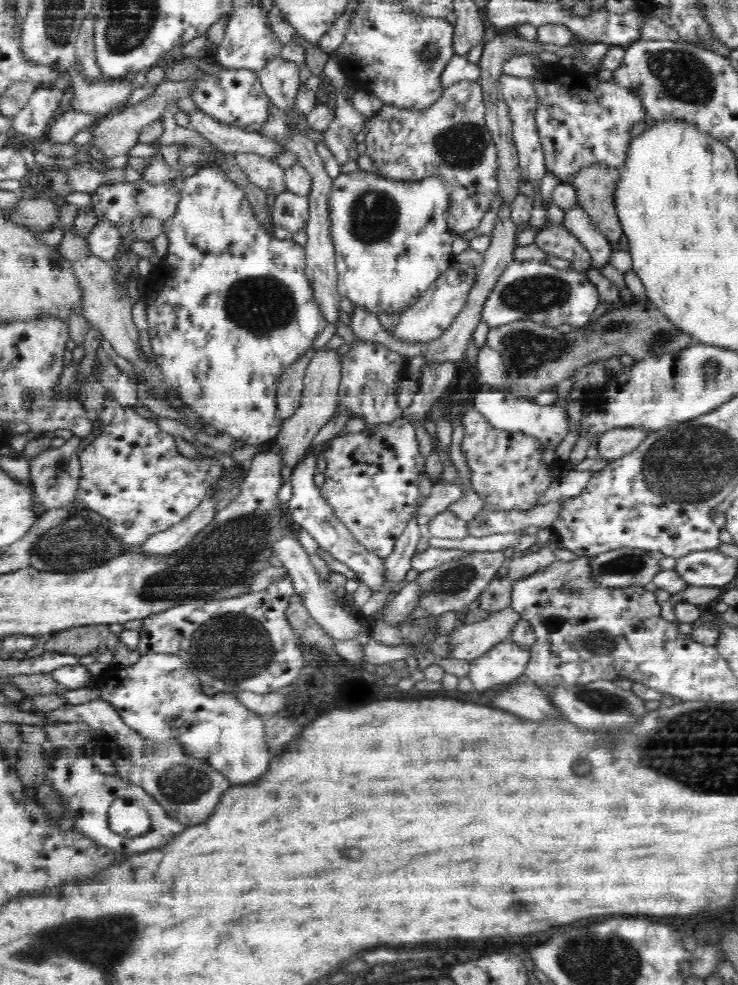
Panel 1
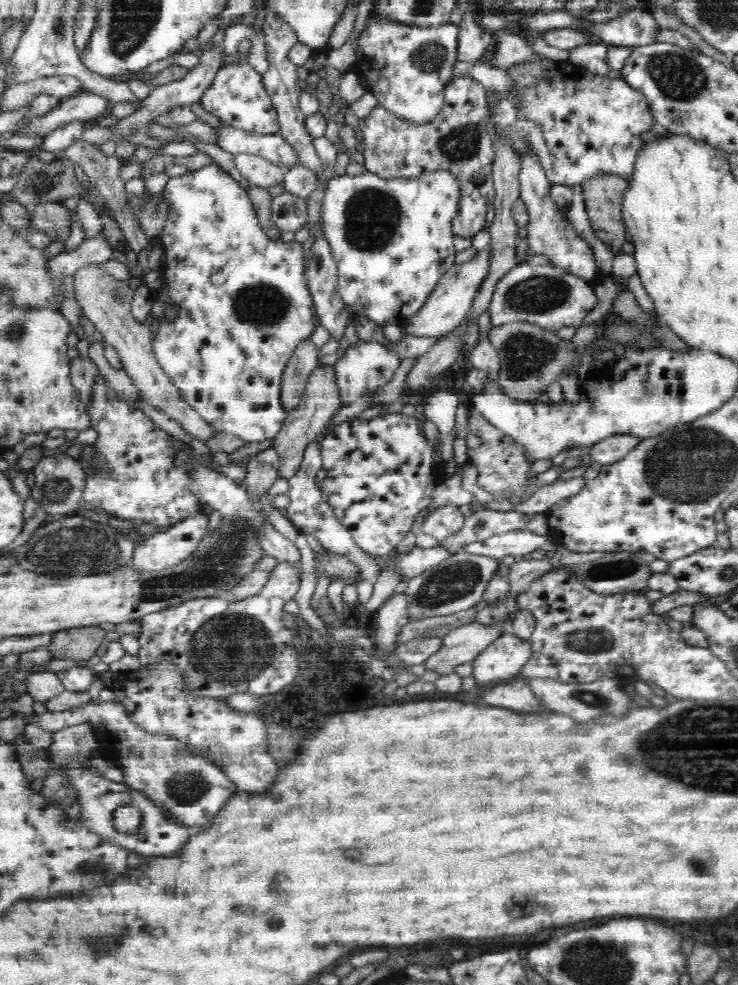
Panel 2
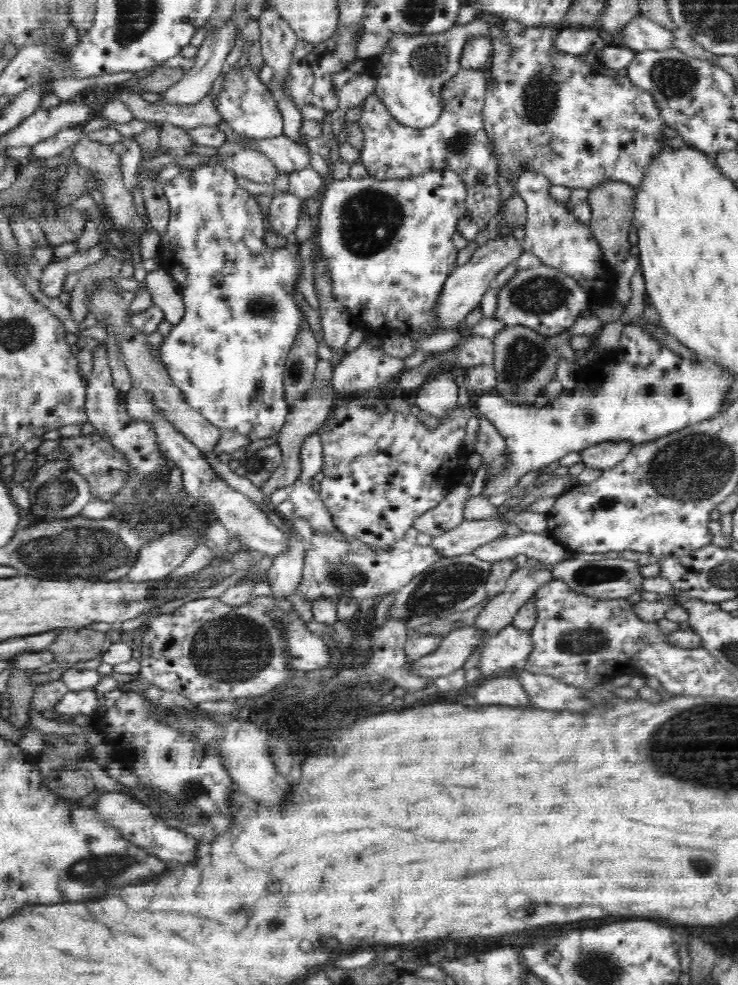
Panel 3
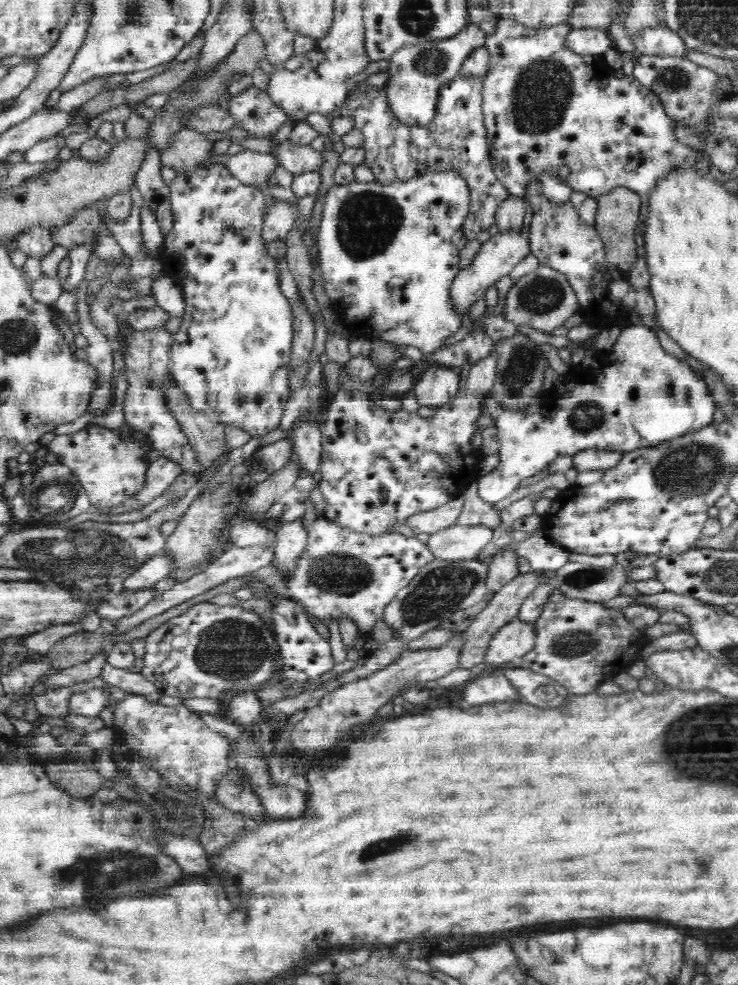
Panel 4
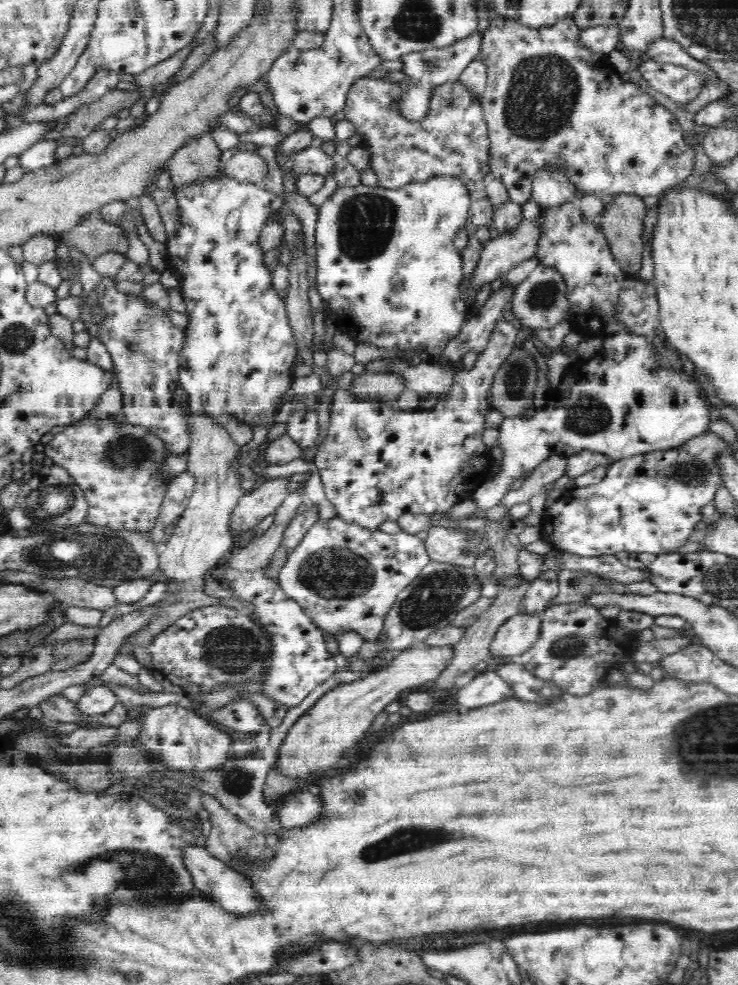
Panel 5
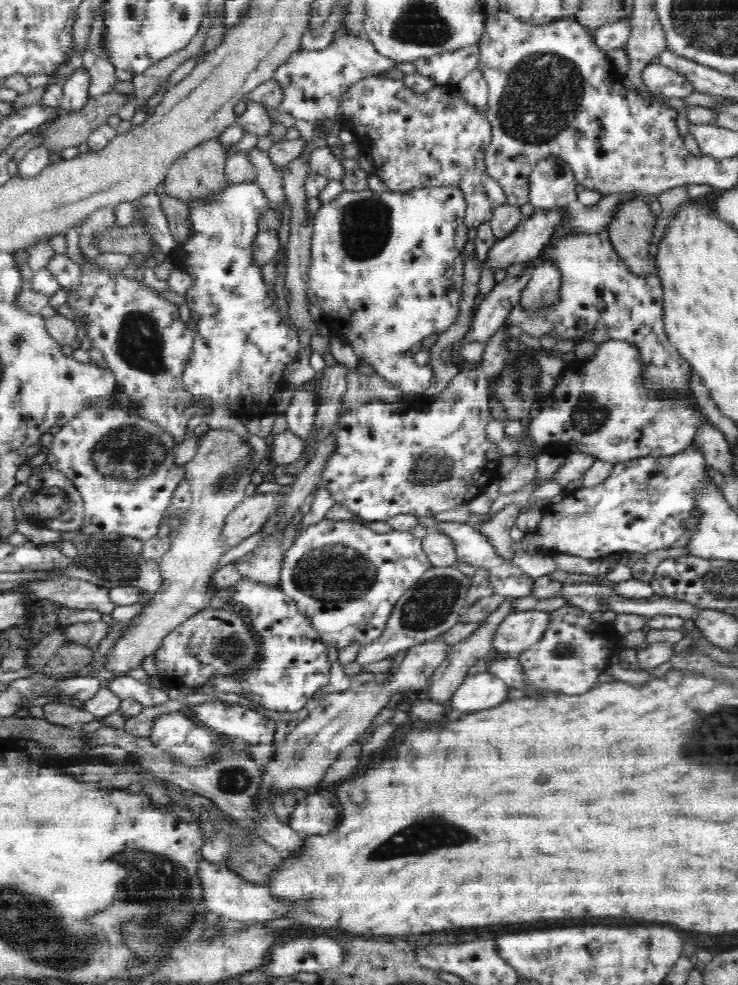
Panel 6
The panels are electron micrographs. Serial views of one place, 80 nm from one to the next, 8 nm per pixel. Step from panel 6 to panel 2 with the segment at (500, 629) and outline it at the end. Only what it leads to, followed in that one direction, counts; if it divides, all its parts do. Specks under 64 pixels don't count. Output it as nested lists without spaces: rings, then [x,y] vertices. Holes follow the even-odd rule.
[[[505,627],[474,660],[473,677],[477,685],[517,677],[522,666],[532,657],[532,652],[531,639],[520,638]]]

